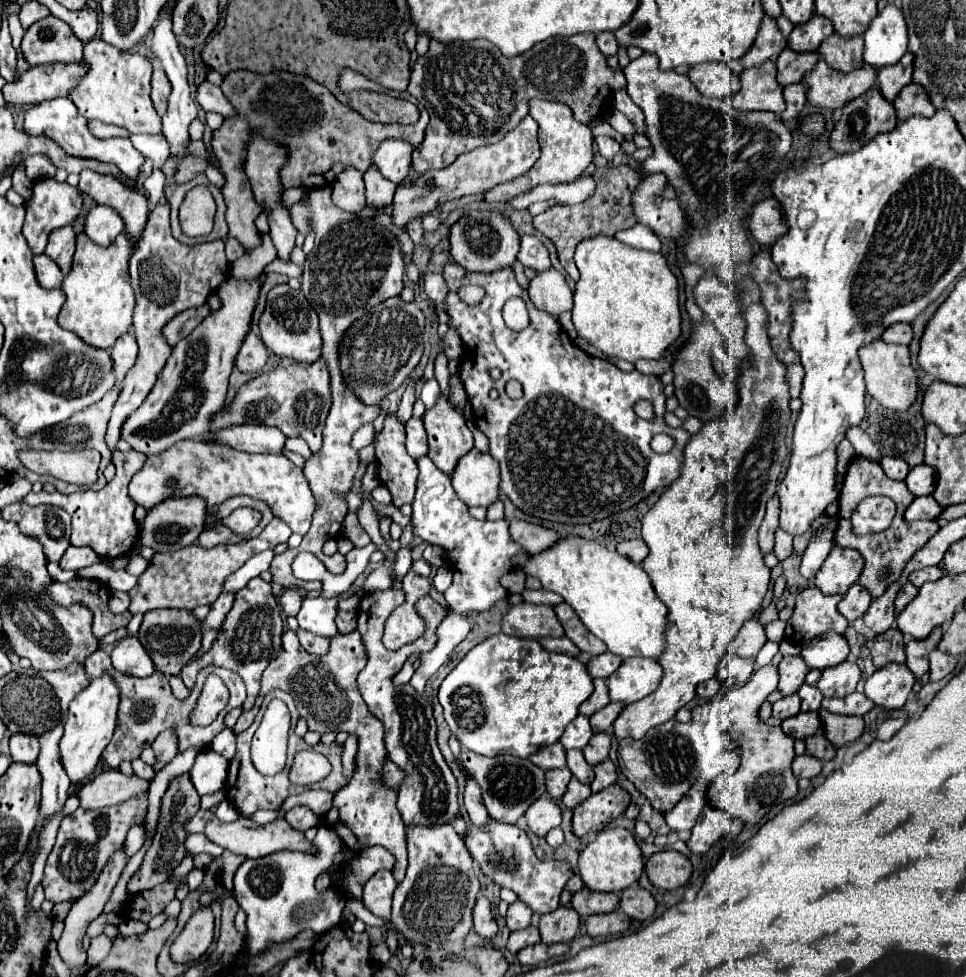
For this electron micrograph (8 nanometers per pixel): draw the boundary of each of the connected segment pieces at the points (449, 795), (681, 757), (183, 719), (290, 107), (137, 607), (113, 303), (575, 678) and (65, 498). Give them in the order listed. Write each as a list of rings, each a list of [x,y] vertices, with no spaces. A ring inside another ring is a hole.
[[[377,589],[377,591],[365,593],[361,597],[361,603],[357,609],[357,631],[363,635],[363,643],[367,647],[369,661],[357,679],[359,693],[363,695],[371,713],[375,717],[379,717],[385,725],[385,747],[387,747],[389,759],[395,761],[405,771],[405,781],[401,785],[399,799],[397,799],[397,809],[401,813],[403,823],[405,825],[451,823],[455,817],[461,817],[459,801],[457,801],[459,785],[437,747],[435,719],[433,719],[431,705],[411,685],[405,685],[405,687],[393,685],[393,677],[401,671],[401,667],[409,659],[409,655],[421,655],[435,647],[437,627],[447,617],[449,609],[429,597],[429,617],[427,617],[429,625],[427,625],[425,635],[409,645],[403,645],[397,651],[389,651],[381,643],[385,621],[403,601],[405,601],[403,589],[385,589],[385,591]]]
[[[699,705],[699,707],[695,707],[691,711],[693,717],[691,717],[689,723],[677,723],[673,719],[673,721],[667,721],[663,725],[653,727],[647,733],[647,737],[643,737],[639,741],[635,741],[635,739],[623,739],[623,741],[619,741],[619,761],[621,761],[623,775],[631,783],[635,783],[635,787],[649,799],[651,807],[655,811],[659,811],[659,813],[671,811],[677,805],[677,801],[681,801],[685,797],[687,789],[691,789],[691,785],[699,779],[699,763],[697,763],[697,757],[695,757],[697,751],[695,751],[695,743],[693,741],[695,739],[703,739],[703,727],[707,723],[707,711],[709,711],[707,705]]]
[[[97,649],[95,653],[91,653],[87,659],[85,659],[85,671],[89,675],[89,679],[97,679],[103,675],[103,667],[109,667],[111,669],[111,677],[117,685],[117,689],[127,689],[127,697],[123,697],[119,701],[119,717],[117,717],[117,727],[115,727],[115,735],[111,739],[111,743],[107,745],[107,749],[103,751],[103,759],[105,763],[109,763],[113,769],[119,767],[121,761],[133,761],[141,755],[141,751],[145,747],[151,747],[151,743],[157,739],[157,735],[165,729],[173,729],[177,733],[177,751],[183,753],[185,749],[189,747],[195,747],[197,751],[205,751],[211,747],[211,741],[215,735],[219,735],[219,731],[225,729],[225,715],[233,709],[233,707],[239,707],[243,701],[245,701],[245,685],[241,681],[239,675],[235,675],[235,671],[227,671],[227,669],[219,669],[217,675],[224,681],[225,685],[229,689],[229,701],[225,711],[221,713],[221,719],[213,721],[211,725],[207,727],[195,727],[189,723],[189,713],[191,709],[195,707],[195,701],[199,697],[199,691],[203,687],[203,681],[201,677],[197,677],[197,683],[193,685],[193,689],[189,691],[189,697],[185,699],[177,699],[171,691],[171,685],[169,685],[169,679],[163,677],[163,673],[155,671],[151,677],[145,677],[145,679],[137,679],[137,677],[131,677],[131,675],[125,675],[125,673],[119,673],[117,669],[113,669],[111,665],[111,659],[105,651]]]
[[[231,71],[225,75],[221,89],[225,97],[235,105],[237,115],[227,117],[223,121],[223,127],[213,133],[211,149],[213,157],[219,161],[221,171],[227,179],[223,187],[223,197],[227,205],[227,223],[229,223],[229,235],[235,237],[239,243],[245,245],[245,251],[253,251],[261,245],[261,235],[255,227],[257,215],[263,211],[263,207],[255,201],[251,185],[243,173],[243,161],[247,155],[247,143],[251,139],[251,131],[261,133],[267,139],[283,143],[291,159],[281,169],[281,183],[285,189],[289,187],[305,187],[313,189],[319,185],[325,185],[335,181],[335,177],[347,167],[353,165],[359,171],[365,171],[371,165],[371,157],[375,149],[379,147],[379,141],[383,139],[403,139],[417,147],[423,141],[425,127],[429,123],[429,113],[425,107],[417,101],[408,91],[396,92],[387,90],[385,93],[408,100],[415,104],[421,117],[415,125],[381,125],[371,123],[363,115],[359,115],[355,109],[341,103],[329,89],[319,85],[317,81],[311,81],[305,75],[293,75],[293,73],[269,73],[259,75],[253,71]]]
[[[277,517],[263,529],[263,533],[255,539],[247,539],[235,544],[218,545],[211,549],[205,549],[197,544],[184,547],[174,552],[158,552],[149,561],[143,575],[137,579],[137,585],[127,591],[131,603],[129,613],[147,613],[153,609],[195,609],[199,605],[211,605],[223,591],[225,579],[235,573],[247,559],[255,554],[273,549],[279,543],[285,543],[291,537],[291,529],[285,521],[279,521]]]
[[[79,233],[73,269],[61,283],[67,299],[57,323],[67,331],[77,333],[77,337],[81,337],[87,345],[97,345],[101,349],[115,345],[115,341],[127,333],[133,323],[135,295],[129,281],[129,257],[131,243],[125,233],[121,233],[109,247],[99,247],[85,233]]]
[[[499,633],[475,645],[459,661],[459,665],[443,679],[437,697],[443,705],[443,715],[451,727],[451,733],[461,741],[463,747],[487,757],[501,753],[529,757],[535,753],[535,749],[559,741],[565,727],[579,715],[579,705],[591,693],[593,679],[587,671],[587,665],[579,657],[545,651],[535,639],[519,639]]]
[[[117,451],[113,455],[115,467],[117,467],[117,475],[113,481],[109,481],[103,489],[99,491],[77,491],[71,495],[65,493],[29,493],[23,497],[25,503],[35,505],[39,501],[43,503],[51,503],[51,505],[61,505],[73,519],[73,533],[71,533],[71,545],[87,545],[91,547],[99,557],[119,557],[125,555],[139,539],[139,527],[135,525],[135,503],[129,499],[127,495],[127,485],[131,481],[131,477],[143,467],[147,457],[143,457],[143,453],[139,451],[127,451],[121,453]]]

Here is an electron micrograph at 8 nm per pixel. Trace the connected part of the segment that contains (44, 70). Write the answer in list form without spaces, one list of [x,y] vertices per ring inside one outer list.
[[[83,61],[31,67],[15,81],[5,83],[3,97],[9,105],[37,105],[41,101],[65,97],[83,79],[87,69]]]

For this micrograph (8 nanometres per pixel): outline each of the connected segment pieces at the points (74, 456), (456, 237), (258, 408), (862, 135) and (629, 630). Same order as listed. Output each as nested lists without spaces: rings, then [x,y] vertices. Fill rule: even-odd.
[[[95,449],[80,451],[21,451],[21,463],[37,475],[53,475],[67,483],[89,485],[98,478],[101,455]]]
[[[469,211],[459,223],[451,227],[451,255],[453,259],[475,273],[493,273],[493,269],[513,267],[519,253],[519,235],[515,233],[511,221],[499,213],[489,211]]]
[[[323,359],[315,363],[291,365],[291,367],[275,367],[271,373],[263,373],[243,385],[235,397],[235,401],[211,423],[211,431],[219,431],[229,425],[269,425],[277,427],[283,435],[287,435],[287,425],[309,443],[309,449],[315,453],[321,449],[321,431],[331,407],[331,389],[329,389],[329,371]]]
[[[871,89],[863,97],[857,97],[843,107],[841,119],[837,121],[837,125],[831,131],[829,145],[837,155],[853,153],[853,151],[859,151],[861,145],[871,141],[871,137],[875,137],[879,133],[889,133],[891,129],[895,129],[895,125],[897,125],[897,119],[895,119],[893,105],[889,101],[885,101],[885,97],[877,89]]]
[[[567,537],[551,549],[533,555],[525,569],[537,577],[543,589],[555,591],[575,609],[581,623],[599,637],[607,649],[621,659],[651,657],[657,659],[665,651],[667,607],[653,591],[653,585],[643,567],[627,561],[619,553],[607,551],[595,541],[583,537]]]

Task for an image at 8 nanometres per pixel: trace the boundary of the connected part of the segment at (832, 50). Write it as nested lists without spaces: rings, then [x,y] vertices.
[[[833,33],[827,41],[823,41],[819,55],[827,61],[831,69],[837,69],[841,73],[855,71],[863,67],[863,37],[857,35],[843,39]]]

